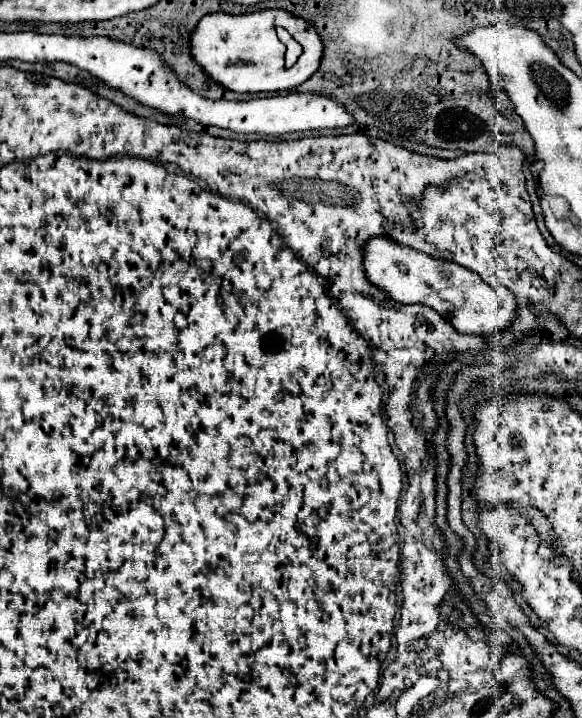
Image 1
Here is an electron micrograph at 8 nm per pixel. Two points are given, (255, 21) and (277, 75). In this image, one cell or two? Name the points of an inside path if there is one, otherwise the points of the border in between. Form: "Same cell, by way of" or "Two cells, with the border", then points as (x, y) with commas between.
Same cell, by way of (264, 45)

